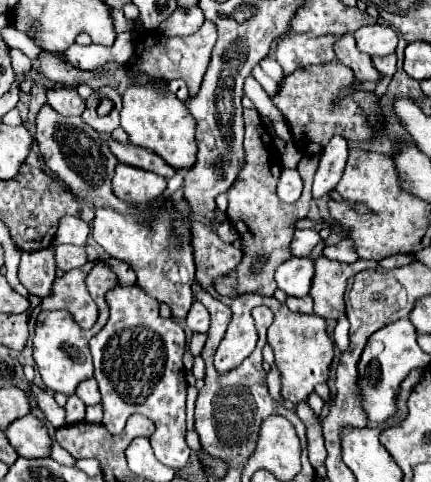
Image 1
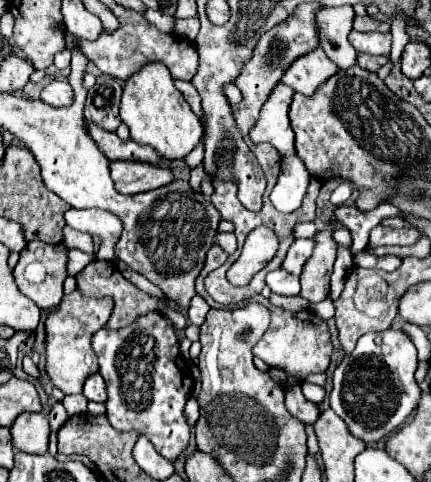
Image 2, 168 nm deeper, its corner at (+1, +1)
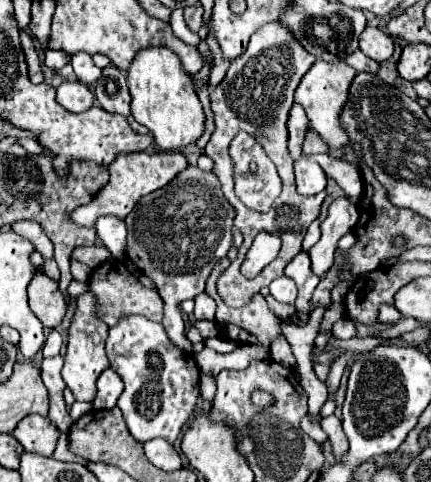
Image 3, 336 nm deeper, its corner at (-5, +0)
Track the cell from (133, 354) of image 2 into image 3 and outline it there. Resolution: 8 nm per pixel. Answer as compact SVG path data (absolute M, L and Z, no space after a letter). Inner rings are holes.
M137 314L121 318L111 328L107 352L111 368L115 368L115 372L119 372L125 382L125 390L119 396L117 406L123 412L133 438L139 442L147 442L153 438L175 442L181 428L191 418L199 396L199 368L193 356L179 350L169 340L161 324L155 324Z

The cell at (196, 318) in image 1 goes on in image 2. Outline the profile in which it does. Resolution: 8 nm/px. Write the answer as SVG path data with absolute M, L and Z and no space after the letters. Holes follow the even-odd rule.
M195 295L195 297L191 299L189 311L187 311L187 319L189 319L189 323L193 323L193 325L201 325L201 323L205 321L205 317L207 317L207 311L209 311L209 305L205 303L205 299L199 297L199 295Z

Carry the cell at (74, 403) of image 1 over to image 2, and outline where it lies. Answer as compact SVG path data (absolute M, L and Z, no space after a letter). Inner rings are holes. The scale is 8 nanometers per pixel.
M69 395L63 399L63 405L69 415L81 415L87 411L87 399L83 395Z

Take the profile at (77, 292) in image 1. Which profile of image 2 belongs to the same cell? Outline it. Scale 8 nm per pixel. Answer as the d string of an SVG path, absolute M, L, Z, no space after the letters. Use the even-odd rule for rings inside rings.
M91 261L79 275L77 275L77 289L81 289L81 293L85 297L105 297L105 295L111 295L115 299L115 309L111 313L111 319L107 323L109 329L119 329L119 327L125 327L129 325L129 321L135 321L137 319L137 313L147 313L149 309L153 311L159 311L161 307L165 307L165 301L159 301L147 293L143 293L141 289L137 289L133 283L129 283L121 273L119 269L113 265L113 263L107 263L107 261Z

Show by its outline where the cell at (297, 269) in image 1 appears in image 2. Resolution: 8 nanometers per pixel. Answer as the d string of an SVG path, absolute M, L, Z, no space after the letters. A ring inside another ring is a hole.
M283 267L277 271L271 271L267 275L267 285L271 287L273 293L279 293L279 295L299 295L299 291L301 291L299 277L291 275Z

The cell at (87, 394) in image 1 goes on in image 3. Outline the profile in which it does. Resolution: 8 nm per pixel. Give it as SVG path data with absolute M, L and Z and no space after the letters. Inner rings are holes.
M107 368L97 380L97 398L93 400L93 408L95 410L113 408L121 392L123 392L123 380L113 368Z

